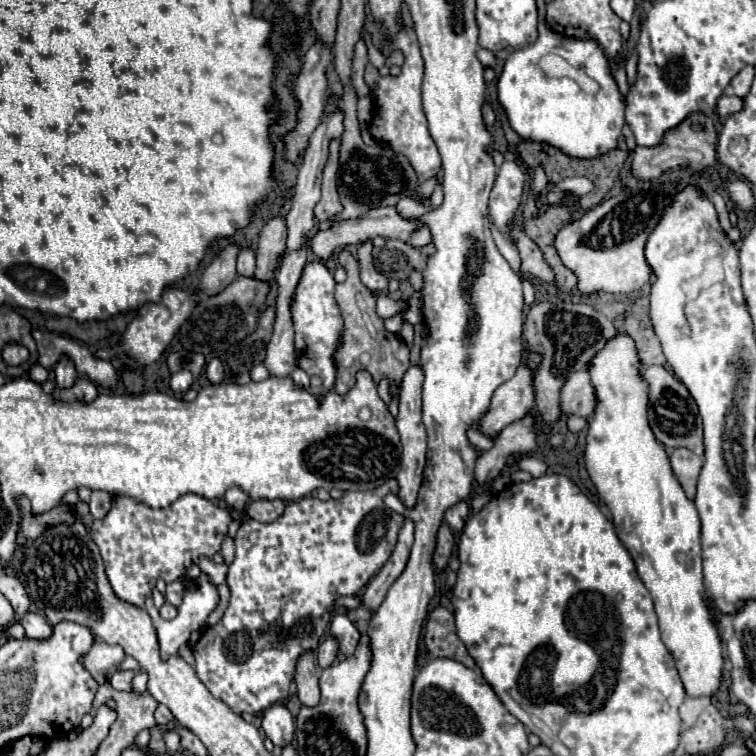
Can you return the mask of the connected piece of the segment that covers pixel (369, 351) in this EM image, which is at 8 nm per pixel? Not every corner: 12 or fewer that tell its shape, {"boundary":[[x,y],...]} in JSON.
{"boundary":[[340,250],[336,286],[344,336],[334,392],[344,396],[366,370],[400,388],[410,350],[384,330],[358,260]]}

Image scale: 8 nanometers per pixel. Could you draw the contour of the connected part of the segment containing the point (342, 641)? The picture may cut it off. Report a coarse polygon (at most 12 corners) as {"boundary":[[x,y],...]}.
{"boundary":[[344,614],[330,620],[340,652],[352,656],[360,634]]}

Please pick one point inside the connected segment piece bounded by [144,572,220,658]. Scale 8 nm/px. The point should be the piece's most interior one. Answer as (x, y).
(201, 597)

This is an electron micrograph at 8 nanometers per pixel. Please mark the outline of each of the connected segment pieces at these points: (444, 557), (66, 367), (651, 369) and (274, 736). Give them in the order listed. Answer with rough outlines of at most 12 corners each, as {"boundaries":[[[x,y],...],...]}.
{"boundaries":[[[444,522],[434,550],[436,570],[448,566],[454,548],[454,534]],[[62,358],[54,368],[56,390],[76,382],[72,360]],[[664,366],[642,372],[648,424],[666,448],[704,456],[702,418]],[[284,704],[270,706],[262,730],[274,746],[288,746],[294,720]]]}

